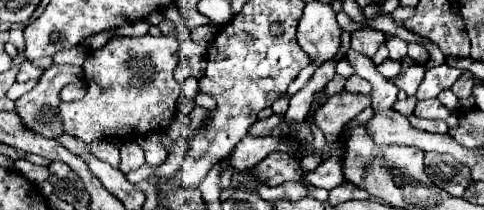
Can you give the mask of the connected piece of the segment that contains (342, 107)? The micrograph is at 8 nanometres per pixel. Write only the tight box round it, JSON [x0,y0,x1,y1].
[314,90,372,142]

